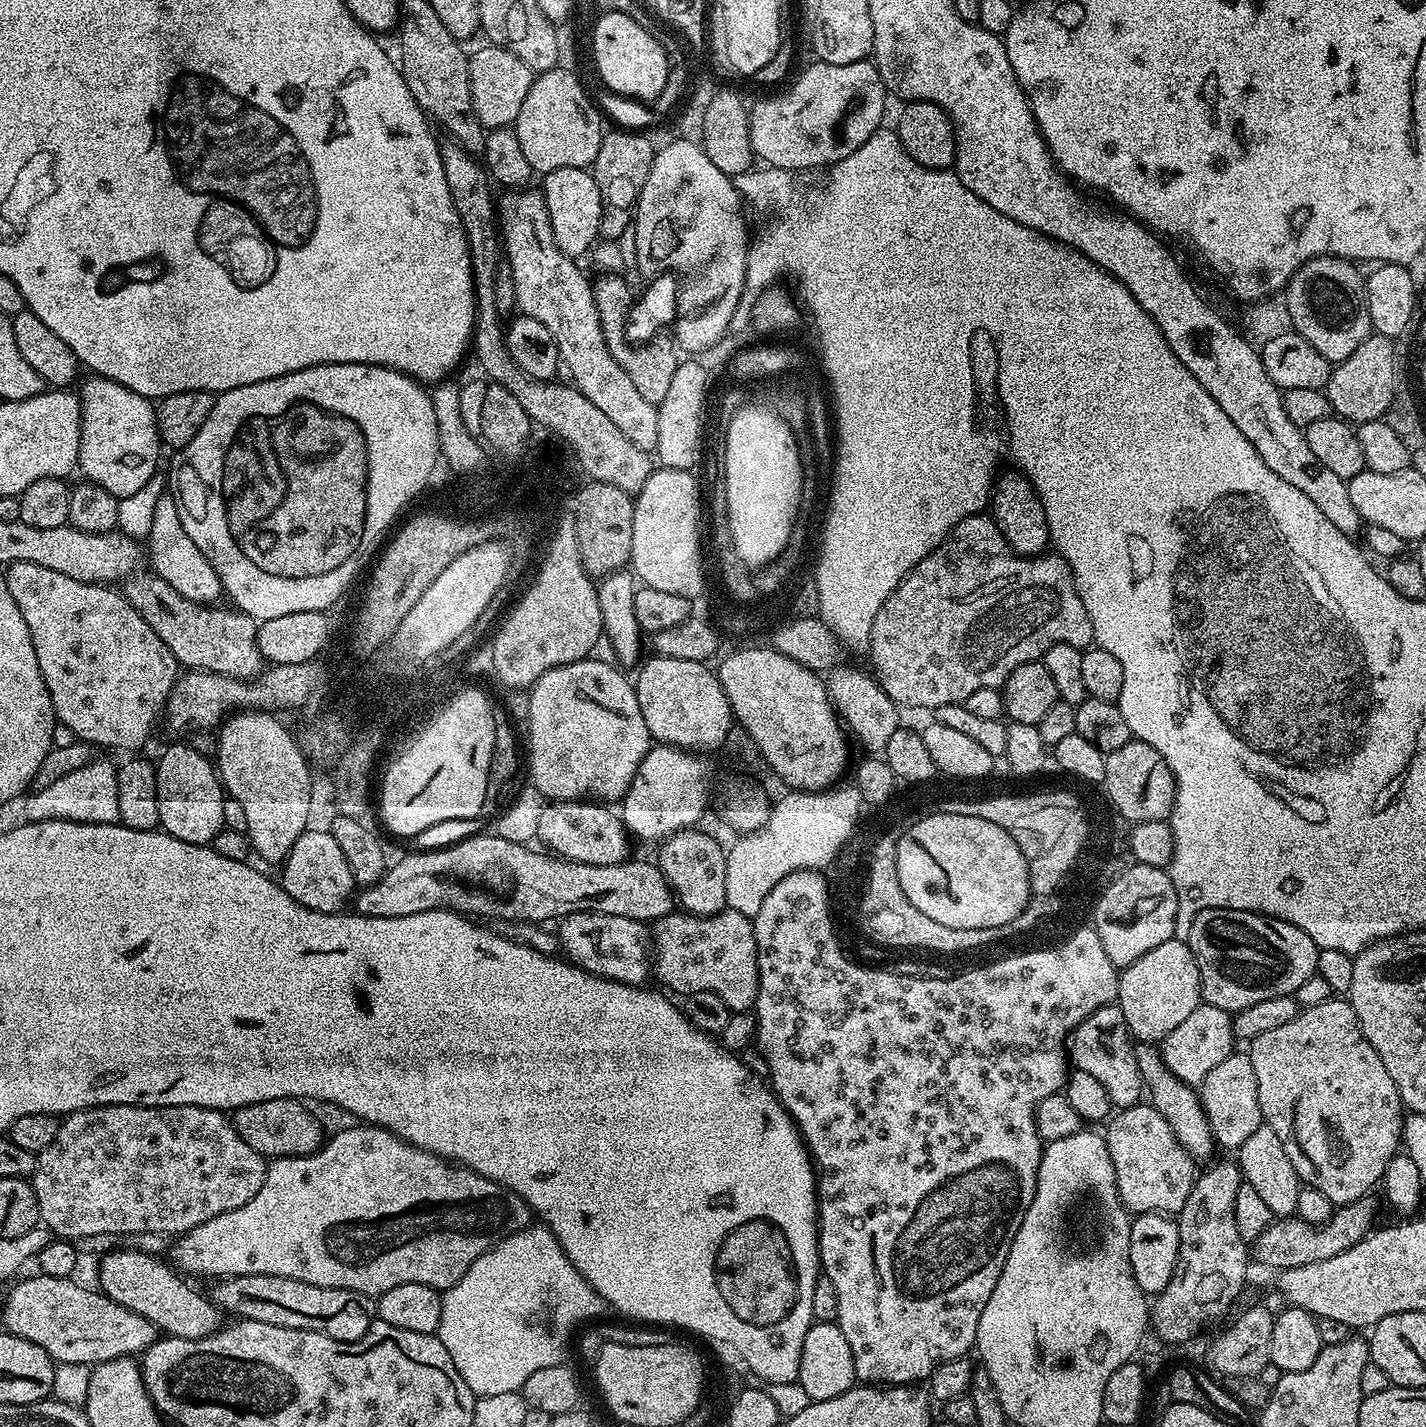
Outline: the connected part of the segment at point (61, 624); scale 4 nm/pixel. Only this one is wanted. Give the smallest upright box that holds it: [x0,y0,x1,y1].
[2,562,174,749]

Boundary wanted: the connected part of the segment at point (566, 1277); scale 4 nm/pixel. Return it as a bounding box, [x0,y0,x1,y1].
[435,1226,609,1398]

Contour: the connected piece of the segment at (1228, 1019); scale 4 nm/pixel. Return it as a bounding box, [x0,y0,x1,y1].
[1162,1002,1238,1086]

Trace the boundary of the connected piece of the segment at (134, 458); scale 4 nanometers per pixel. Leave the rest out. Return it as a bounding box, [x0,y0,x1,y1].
[78,375,160,498]

